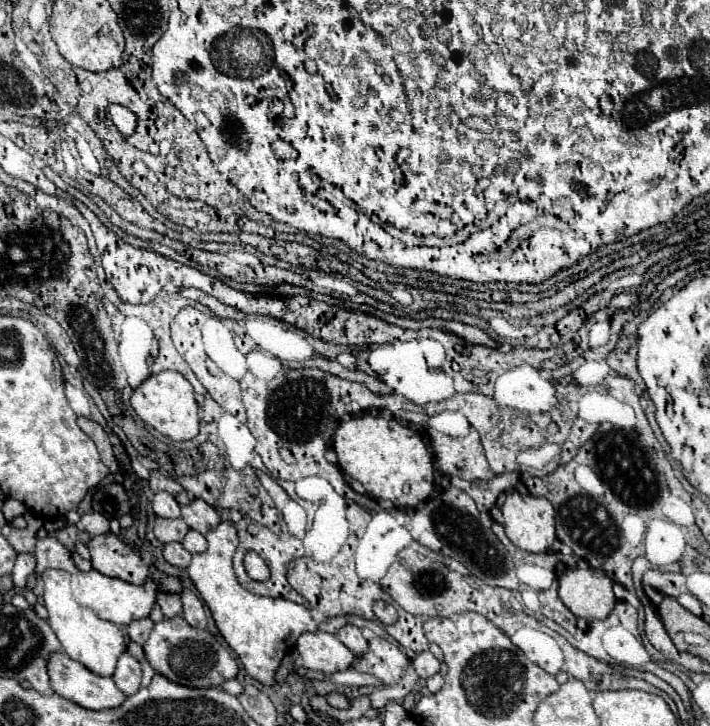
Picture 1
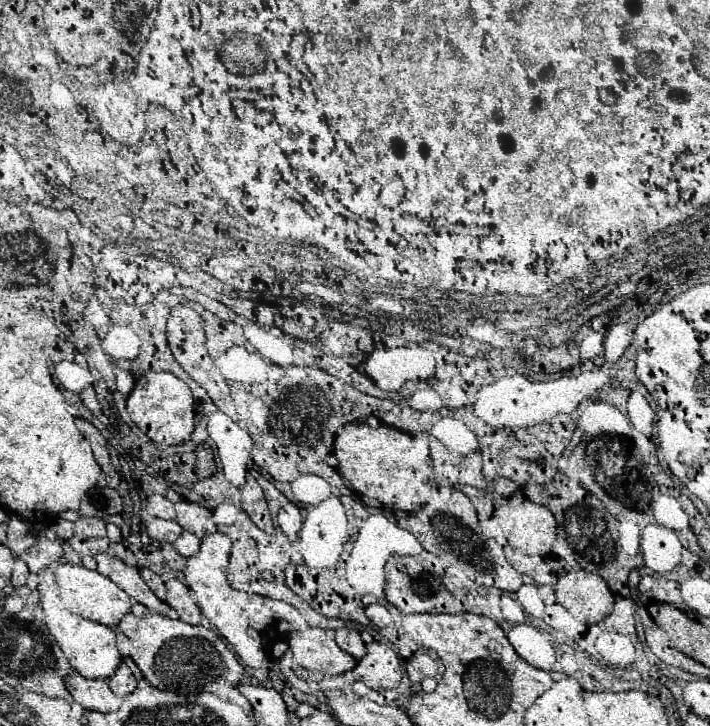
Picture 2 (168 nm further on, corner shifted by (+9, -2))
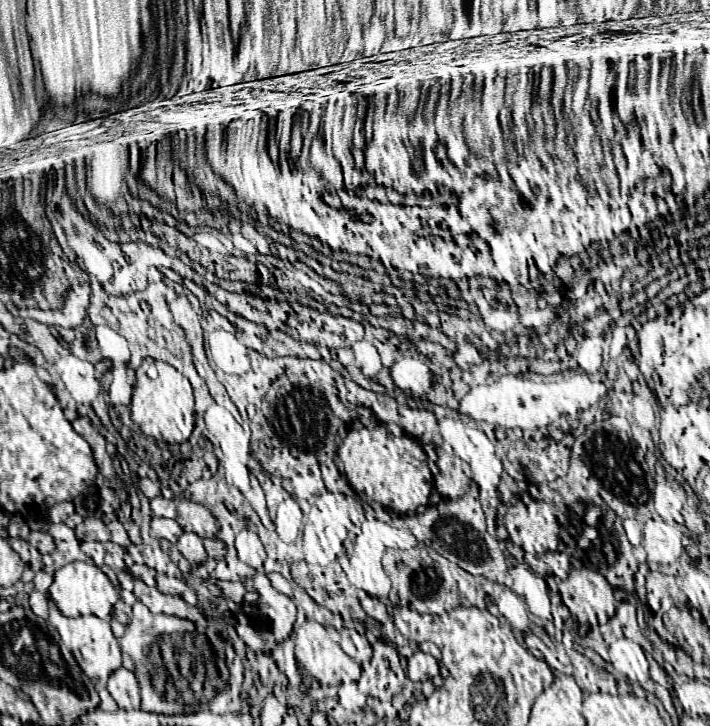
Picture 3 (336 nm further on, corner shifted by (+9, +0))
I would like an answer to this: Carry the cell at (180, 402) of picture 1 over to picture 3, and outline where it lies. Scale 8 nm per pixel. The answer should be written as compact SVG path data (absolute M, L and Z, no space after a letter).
M150 357L144 359L137 368L137 382L133 388L131 402L131 420L141 428L145 436L153 436L155 440L163 440L167 444L181 444L189 440L195 424L193 390L189 380L167 362L156 362Z

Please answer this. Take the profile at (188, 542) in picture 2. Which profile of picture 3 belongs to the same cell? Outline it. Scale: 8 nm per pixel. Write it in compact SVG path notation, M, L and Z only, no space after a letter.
M185 532L179 538L177 548L191 564L203 564L207 560L207 552L205 552L205 546L203 546L203 540L193 532L189 532L189 534Z

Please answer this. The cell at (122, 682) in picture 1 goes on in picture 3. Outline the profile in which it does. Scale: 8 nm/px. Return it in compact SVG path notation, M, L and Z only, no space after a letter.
M119 668L115 670L111 676L109 676L109 682L107 682L107 690L109 694L115 698L115 702L119 704L119 708L125 708L125 710L133 710L133 690L137 690L137 682L135 682L135 676L133 672L125 670L125 668Z

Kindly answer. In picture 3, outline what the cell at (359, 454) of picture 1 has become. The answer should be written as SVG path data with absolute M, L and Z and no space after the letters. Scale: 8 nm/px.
M383 424L373 430L351 430L339 446L339 460L357 494L365 494L393 512L415 512L429 502L433 476L427 466L427 454L413 438L393 436Z

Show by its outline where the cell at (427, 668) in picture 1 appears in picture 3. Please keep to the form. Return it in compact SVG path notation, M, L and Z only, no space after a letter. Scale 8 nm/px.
M417 650L411 658L409 658L409 668L407 668L407 676L413 682L423 682L429 680L433 676L439 674L439 664L431 654L425 654L421 650Z

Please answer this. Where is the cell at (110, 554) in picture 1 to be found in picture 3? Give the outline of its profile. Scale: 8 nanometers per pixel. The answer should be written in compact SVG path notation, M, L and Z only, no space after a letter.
M131 576L125 578L125 584L129 584L133 594L154 614L175 615L179 618L193 620L193 622L199 622L203 618L203 612L199 608L189 606L179 596L163 596L157 588L147 588L141 580L135 580Z

